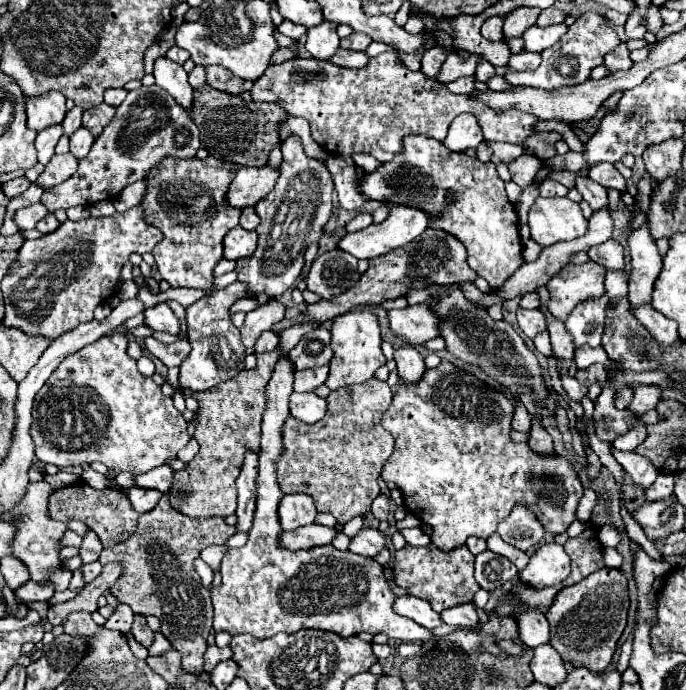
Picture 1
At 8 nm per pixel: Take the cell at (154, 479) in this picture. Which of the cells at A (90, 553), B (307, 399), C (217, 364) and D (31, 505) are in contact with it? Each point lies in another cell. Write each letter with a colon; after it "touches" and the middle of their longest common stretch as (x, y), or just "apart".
A: apart
B: apart
C: apart
D: apart

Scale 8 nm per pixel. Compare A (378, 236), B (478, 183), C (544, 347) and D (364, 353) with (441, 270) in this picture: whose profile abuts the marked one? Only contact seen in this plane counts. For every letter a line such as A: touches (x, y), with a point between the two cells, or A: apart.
A: touches (400, 246)
B: touches (462, 244)
C: apart
D: touches (350, 310)

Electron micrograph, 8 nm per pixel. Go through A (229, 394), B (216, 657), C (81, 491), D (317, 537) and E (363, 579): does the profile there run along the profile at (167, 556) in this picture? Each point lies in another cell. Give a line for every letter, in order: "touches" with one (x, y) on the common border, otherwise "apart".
A: touches (188, 514)
B: touches (203, 658)
C: touches (128, 537)
D: apart
E: touches (212, 607)

